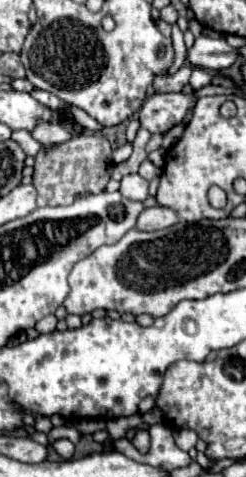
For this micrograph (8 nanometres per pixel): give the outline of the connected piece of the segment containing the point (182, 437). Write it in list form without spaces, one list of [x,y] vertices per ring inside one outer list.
[[[176,429],[173,434],[176,445],[183,451],[188,452],[196,446],[198,435],[189,429]]]

